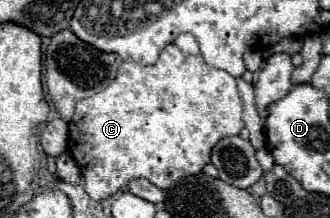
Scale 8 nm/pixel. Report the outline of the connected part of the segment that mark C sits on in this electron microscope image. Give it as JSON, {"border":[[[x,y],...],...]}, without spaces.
{"border":[[[167,45],[155,65],[121,63],[115,81],[107,89],[77,103],[69,123],[69,151],[81,169],[85,191],[95,201],[115,195],[131,179],[141,177],[167,191],[179,179],[201,173],[211,161],[211,149],[219,139],[239,135],[243,129],[241,111],[243,103],[237,93],[235,77],[209,67],[201,55],[185,55],[175,45]]]}

